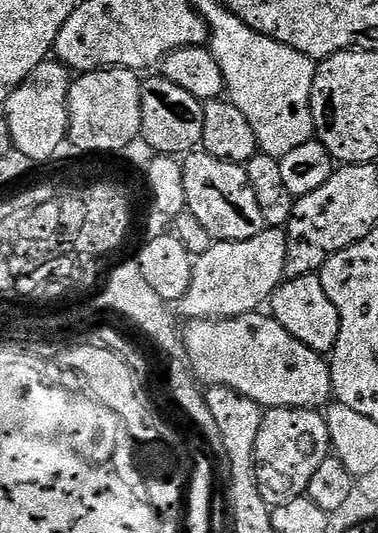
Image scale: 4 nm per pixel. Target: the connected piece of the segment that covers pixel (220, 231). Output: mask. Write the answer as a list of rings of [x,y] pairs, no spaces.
[[[193,152],[183,159],[187,213],[198,216],[202,228],[217,242],[250,240],[266,229],[254,188],[250,188],[247,169],[239,162],[218,160],[207,152]]]

